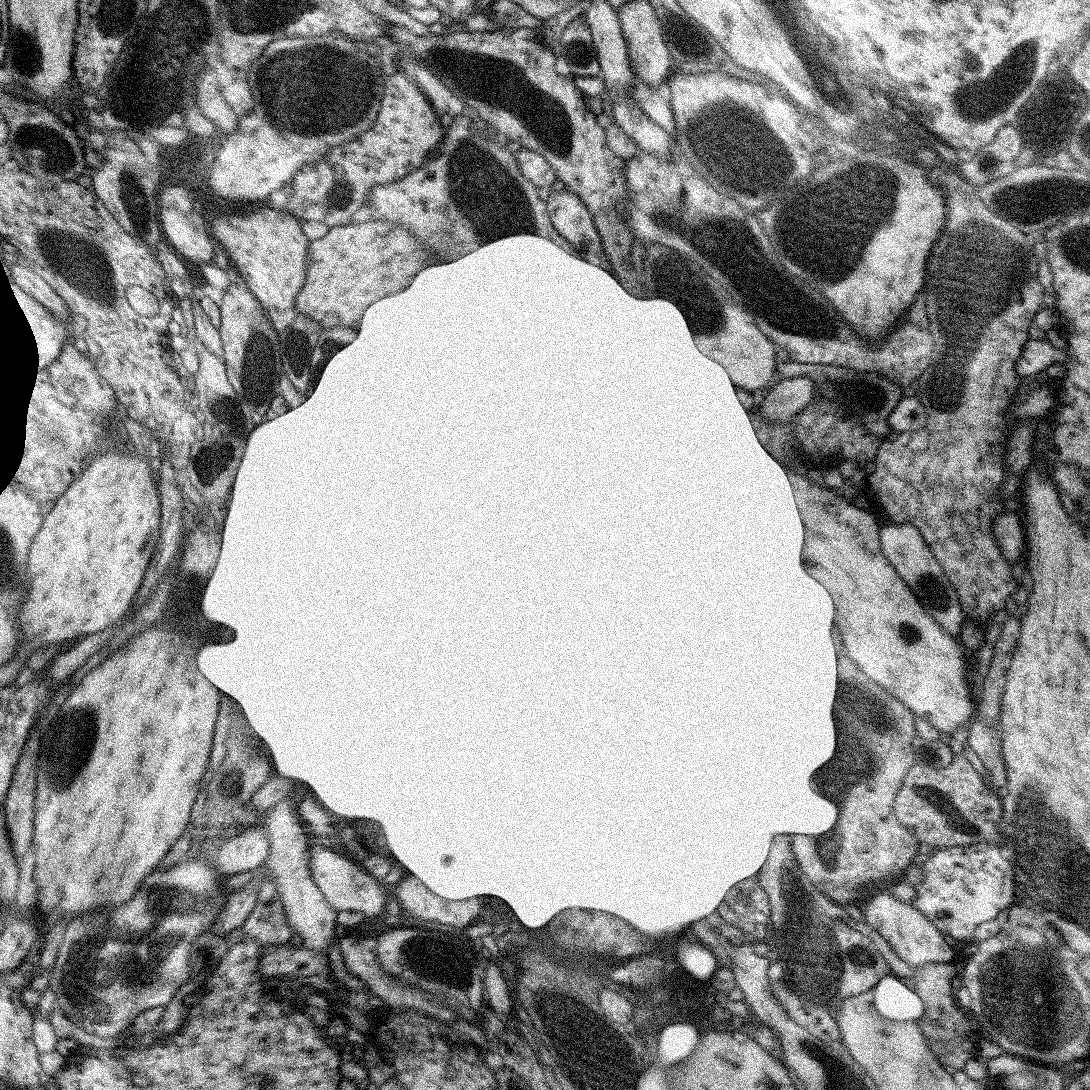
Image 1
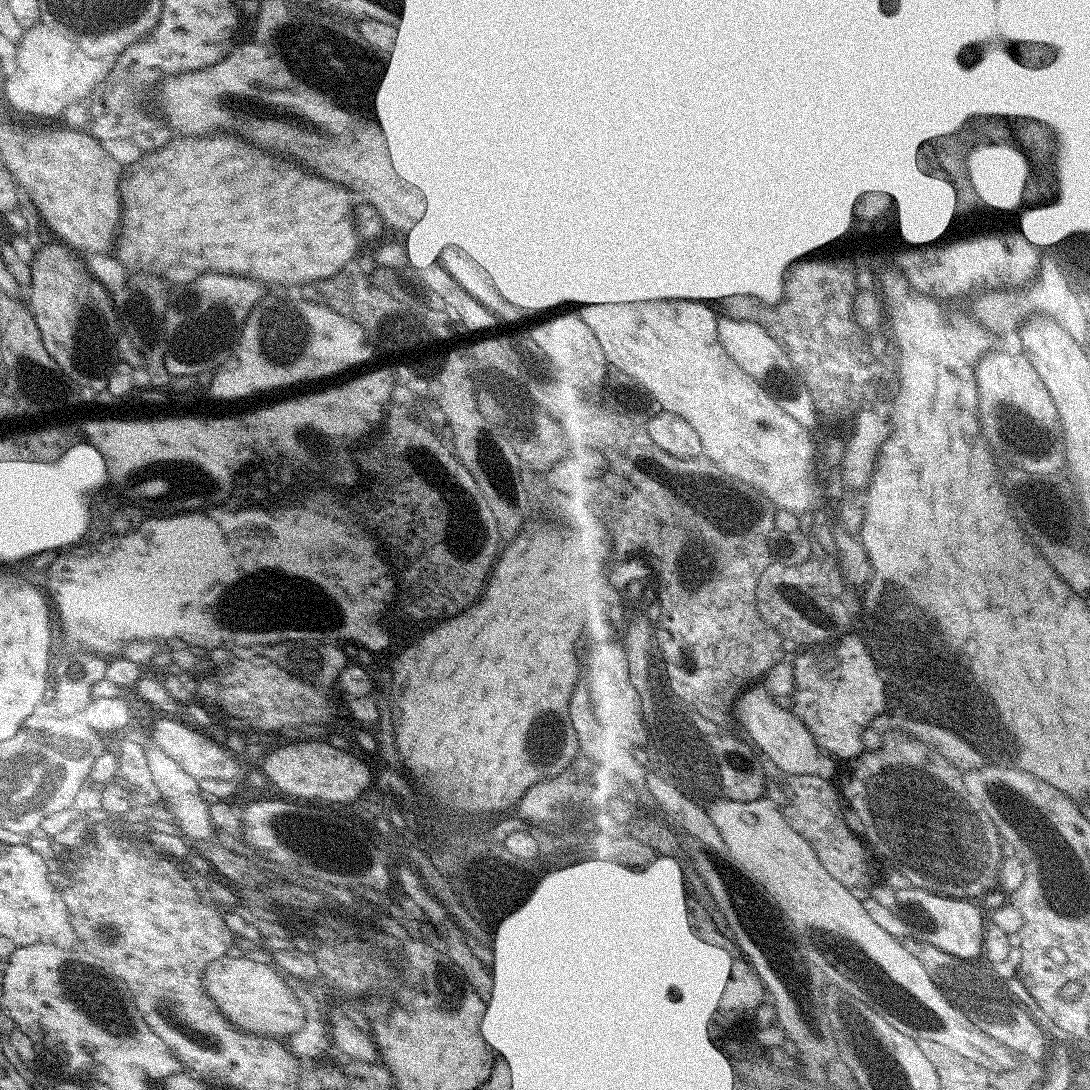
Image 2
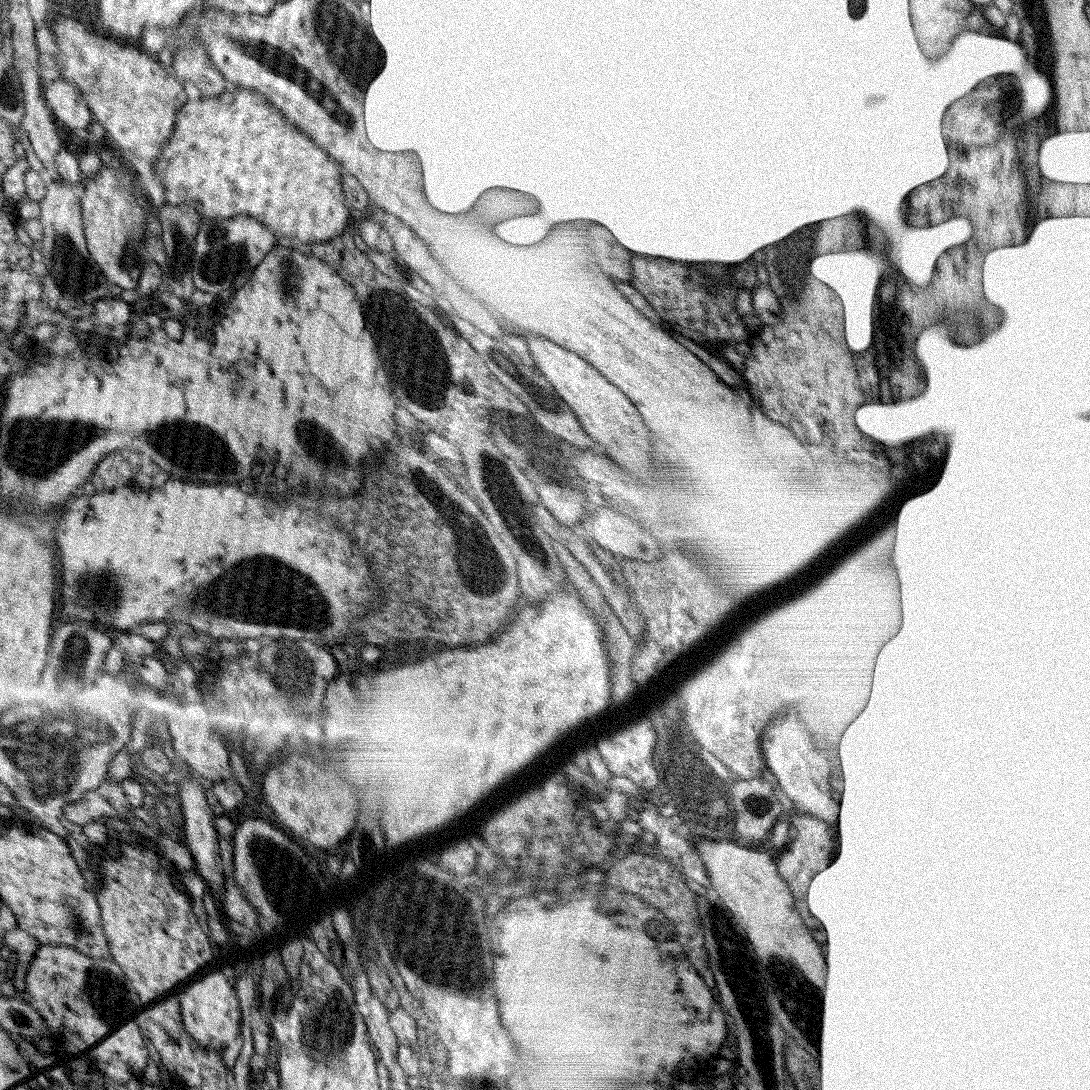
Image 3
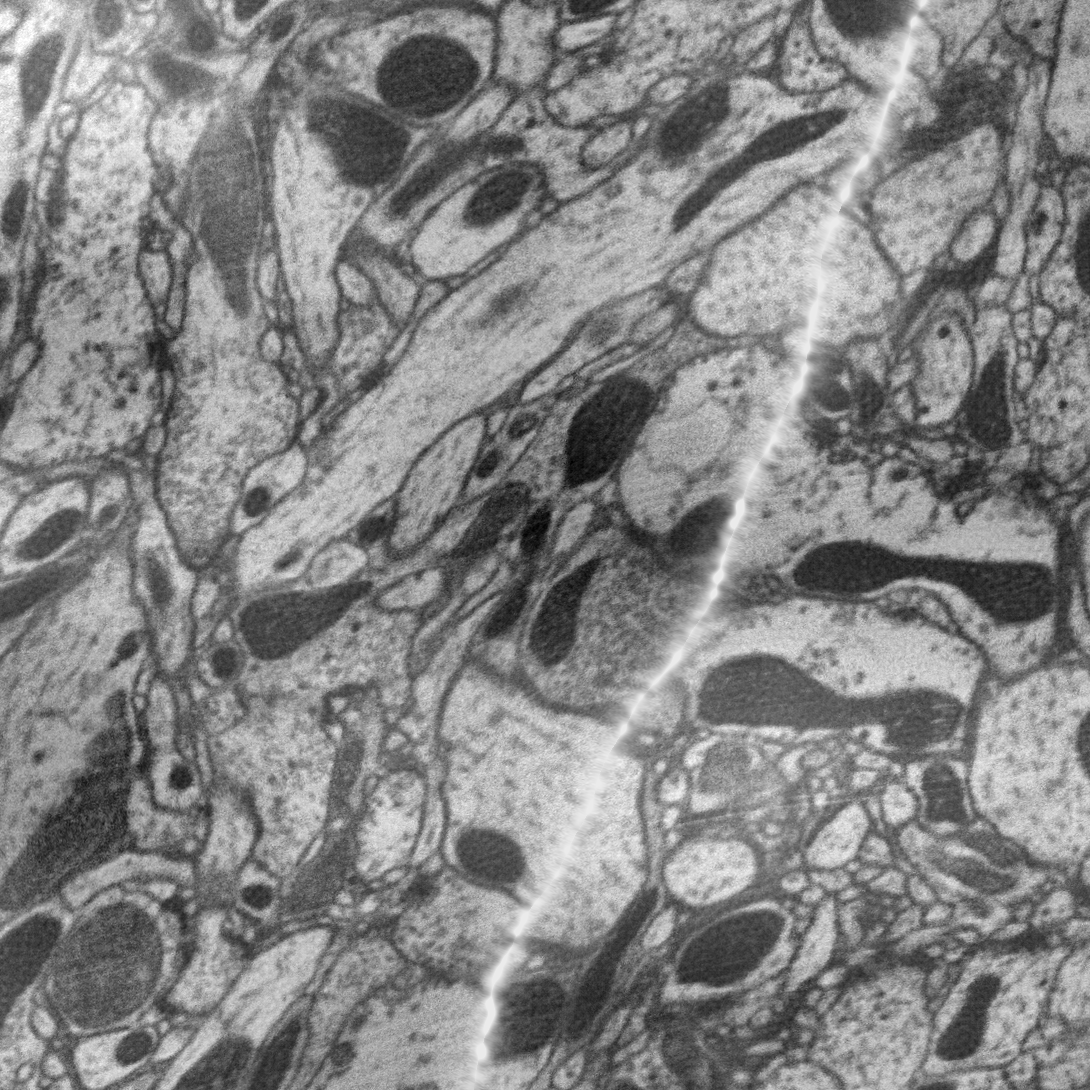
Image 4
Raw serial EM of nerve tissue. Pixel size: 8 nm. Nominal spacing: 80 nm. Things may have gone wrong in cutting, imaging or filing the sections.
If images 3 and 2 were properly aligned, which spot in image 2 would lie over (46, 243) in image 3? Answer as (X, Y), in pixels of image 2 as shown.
(5, 355)

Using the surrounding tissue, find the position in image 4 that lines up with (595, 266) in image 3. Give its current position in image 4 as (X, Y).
(420, 323)

